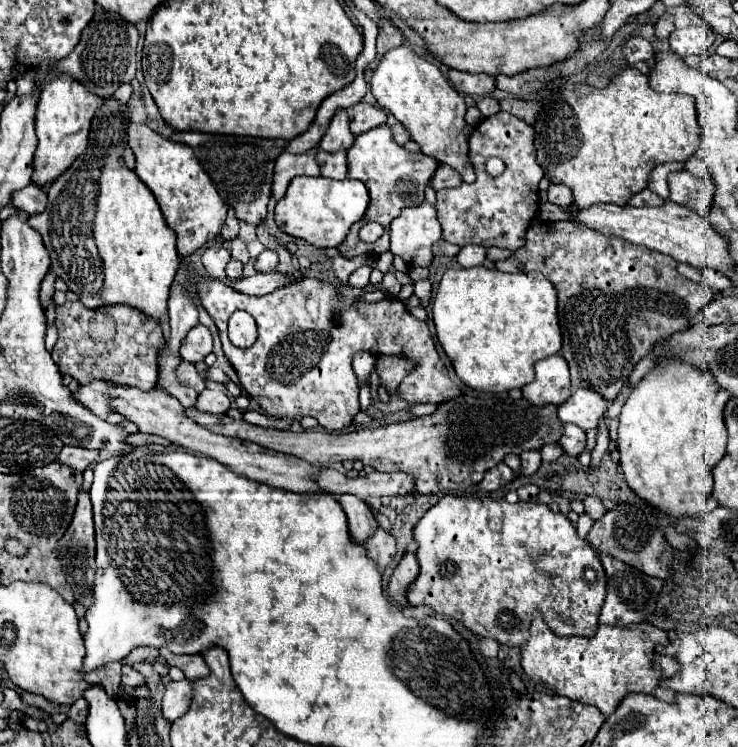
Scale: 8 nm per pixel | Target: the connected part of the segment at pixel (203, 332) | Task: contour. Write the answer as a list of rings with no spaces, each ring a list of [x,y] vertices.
[[[196,325],[188,335],[186,339],[182,341],[182,347],[180,347],[180,357],[188,363],[198,363],[198,361],[204,361],[204,357],[212,353],[212,335],[210,335],[210,329],[204,327],[204,325]]]

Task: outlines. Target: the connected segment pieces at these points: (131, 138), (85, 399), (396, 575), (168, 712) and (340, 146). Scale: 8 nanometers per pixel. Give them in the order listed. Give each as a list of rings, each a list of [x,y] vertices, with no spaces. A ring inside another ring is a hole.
[[[132,123],[128,129],[128,145],[136,155],[136,175],[154,193],[166,225],[178,235],[178,253],[188,257],[212,241],[224,225],[226,207],[214,183],[194,157],[194,151],[182,143],[172,143],[170,139],[154,133],[148,125],[136,123]]]
[[[92,381],[88,385],[80,385],[78,391],[74,391],[74,399],[78,399],[78,403],[82,403],[84,407],[88,407],[94,415],[98,415],[100,419],[106,419],[110,415],[110,407],[108,407],[108,389],[114,387],[114,383],[108,381]]]
[[[406,551],[406,553],[402,555],[402,561],[398,563],[398,567],[394,569],[388,587],[386,587],[390,599],[392,599],[396,605],[400,605],[400,607],[406,607],[406,605],[408,605],[408,601],[406,601],[406,589],[408,589],[408,585],[418,577],[418,573],[420,573],[420,565],[418,565],[416,553]]]
[[[182,679],[182,681],[170,681],[166,685],[166,693],[164,693],[164,701],[162,701],[162,715],[168,721],[176,721],[178,717],[182,717],[190,703],[192,703],[192,681],[190,679]]]
[[[340,109],[330,121],[330,127],[320,141],[320,149],[326,153],[338,153],[338,151],[348,151],[352,143],[354,143],[354,135],[348,127],[346,109]]]

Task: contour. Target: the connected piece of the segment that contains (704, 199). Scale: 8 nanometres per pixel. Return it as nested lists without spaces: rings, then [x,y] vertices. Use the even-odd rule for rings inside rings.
[[[676,171],[670,175],[670,201],[690,207],[698,215],[706,217],[712,207],[714,183],[710,179],[700,179],[690,171]]]

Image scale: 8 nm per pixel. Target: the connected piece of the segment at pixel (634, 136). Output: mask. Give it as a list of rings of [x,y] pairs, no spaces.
[[[626,67],[608,87],[590,89],[584,93],[578,83],[570,79],[560,91],[542,93],[542,111],[534,123],[538,165],[546,169],[552,183],[564,183],[572,189],[574,205],[586,209],[594,203],[628,205],[628,199],[648,185],[650,171],[666,161],[688,161],[700,147],[700,123],[694,99],[682,93],[656,93],[648,85],[648,75],[634,67]]]

